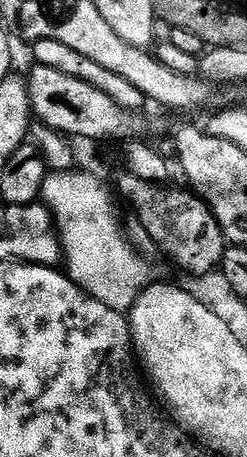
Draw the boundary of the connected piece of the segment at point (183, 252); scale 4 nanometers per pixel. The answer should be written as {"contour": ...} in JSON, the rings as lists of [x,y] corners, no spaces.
{"contour":[[[150,183],[150,194],[144,200],[131,198],[129,203],[133,211],[138,212],[137,219],[146,227],[155,245],[159,244],[176,263],[194,274],[210,274],[222,263],[222,255],[227,250],[228,241],[222,234],[222,227],[210,212],[205,200],[193,191],[173,192],[170,186]]]}

